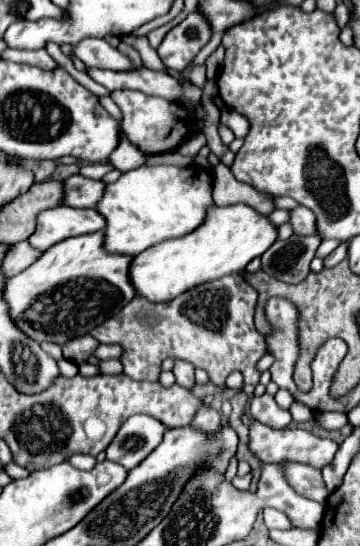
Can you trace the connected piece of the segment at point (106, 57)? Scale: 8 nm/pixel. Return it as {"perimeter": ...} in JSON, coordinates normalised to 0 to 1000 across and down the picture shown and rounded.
{"perimeter":[[[247,68],[208,82],[208,101],[242,119],[242,123],[275,123],[275,126],[308,126],[308,130],[369,130],[375,119],[353,101],[342,101],[325,86],[308,86],[292,71]]]}

